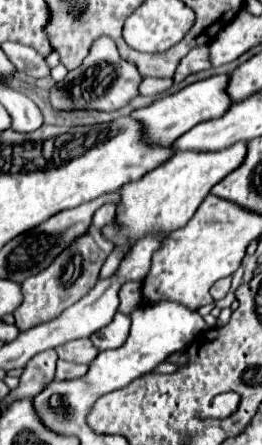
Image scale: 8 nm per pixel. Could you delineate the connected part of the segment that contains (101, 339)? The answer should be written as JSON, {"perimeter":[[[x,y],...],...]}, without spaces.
{"perimeter":[[[117,313],[113,317],[113,321],[109,325],[105,325],[105,329],[99,329],[89,339],[93,341],[93,345],[99,351],[117,349],[117,347],[121,347],[125,343],[125,339],[129,335],[129,327],[131,327],[131,317],[125,315],[125,313]]]}

